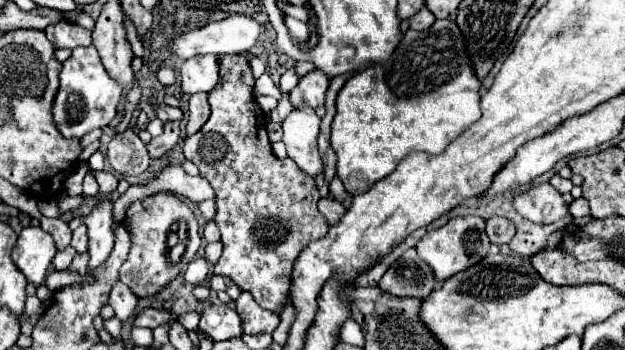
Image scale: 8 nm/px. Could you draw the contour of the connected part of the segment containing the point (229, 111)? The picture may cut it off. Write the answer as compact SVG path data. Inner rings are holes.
M243 55L221 57L221 79L209 93L211 117L199 133L183 141L183 155L187 161L199 167L201 177L211 183L217 195L217 213L213 221L221 229L223 255L215 263L213 273L231 277L243 291L251 293L263 309L281 313L289 293L289 275L293 261L309 241L325 235L329 231L329 225L317 209L319 191L315 181L301 173L299 167L291 163L291 159L277 159L271 153L271 143L265 131L265 117L253 97L253 83L255 79L251 75L251 67Z

